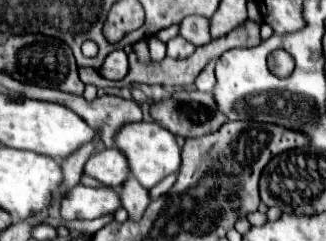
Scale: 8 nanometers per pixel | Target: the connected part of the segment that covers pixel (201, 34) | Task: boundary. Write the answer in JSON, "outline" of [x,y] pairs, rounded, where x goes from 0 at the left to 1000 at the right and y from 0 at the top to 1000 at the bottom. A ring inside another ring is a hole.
{"outline":[[[574,66],[549,91],[549,149],[586,166],[604,199],[647,166],[641,149],[641,83],[623,66]]]}

